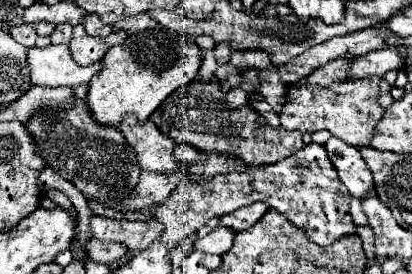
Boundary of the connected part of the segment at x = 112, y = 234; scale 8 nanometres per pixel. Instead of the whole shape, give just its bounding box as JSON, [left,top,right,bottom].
[90,215,162,251]

